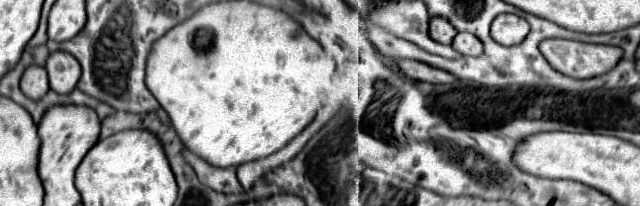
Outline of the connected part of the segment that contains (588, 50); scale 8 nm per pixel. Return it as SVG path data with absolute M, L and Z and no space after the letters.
M546 39L540 43L540 53L558 73L572 75L572 79L592 79L618 65L618 49L610 45Z

